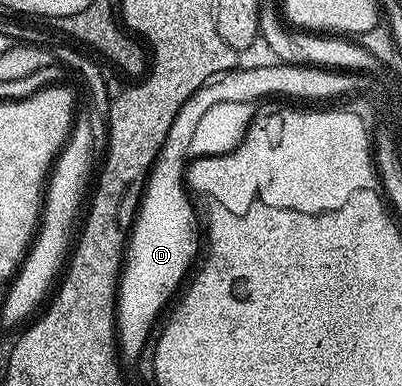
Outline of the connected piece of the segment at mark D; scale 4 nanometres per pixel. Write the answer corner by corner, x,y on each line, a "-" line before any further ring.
271,68
227,70
197,88
197,92
193,92
193,96
181,104
181,112
173,116
169,136
165,136
165,144
161,144
155,165
147,175
119,279
117,346
124,359
127,357
129,361
135,362
142,356
146,346
148,349
155,317
162,312
163,305
171,297
176,297
192,269
191,261
195,253
201,250
201,222
191,222
191,210
187,210
187,202
183,202
183,190
179,190
179,169
183,168
183,150
187,150
187,142
191,142
191,126
200,123
201,116
205,116
205,112
217,104
240,98
255,98
255,94
267,94
267,90
291,90
294,87
294,76
271,74

